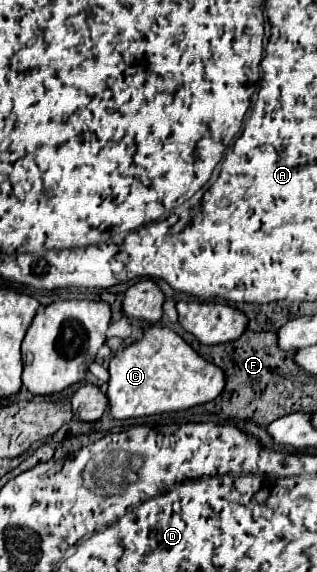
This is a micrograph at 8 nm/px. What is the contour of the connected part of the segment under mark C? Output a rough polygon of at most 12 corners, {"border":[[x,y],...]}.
{"border":[[168,327],[112,357],[114,419],[208,403],[224,371]]}

